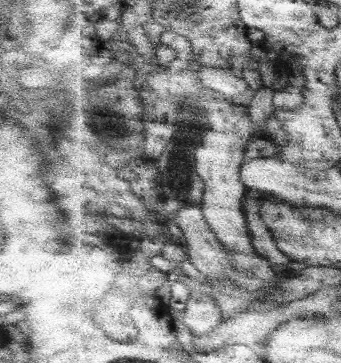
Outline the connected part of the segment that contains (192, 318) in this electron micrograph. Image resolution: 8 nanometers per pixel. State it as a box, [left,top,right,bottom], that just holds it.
[182,291,225,337]

